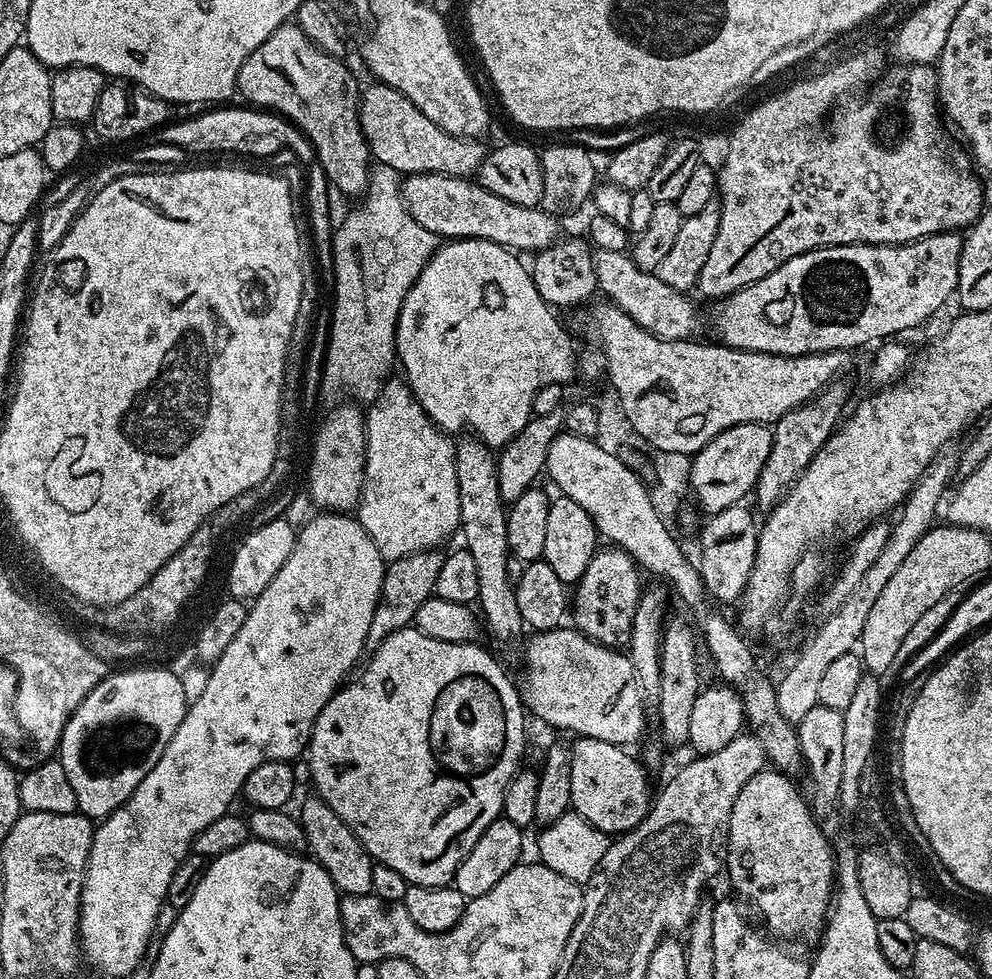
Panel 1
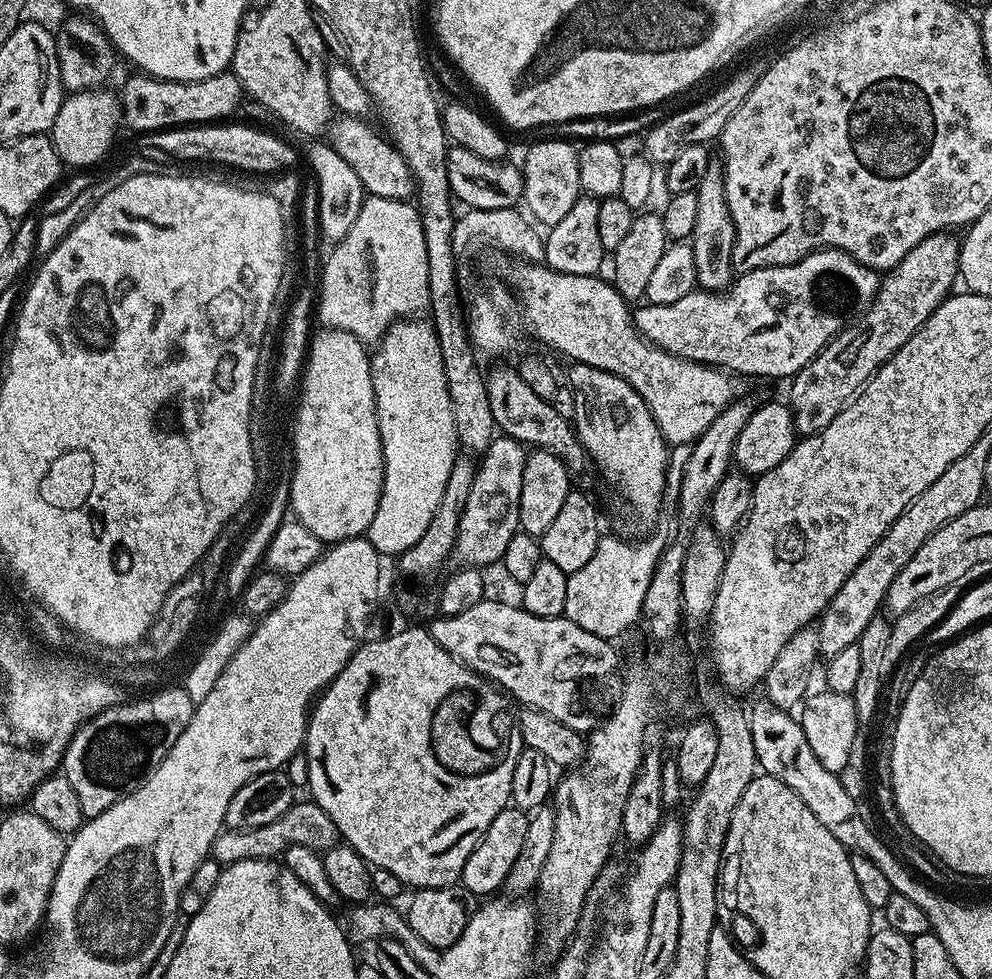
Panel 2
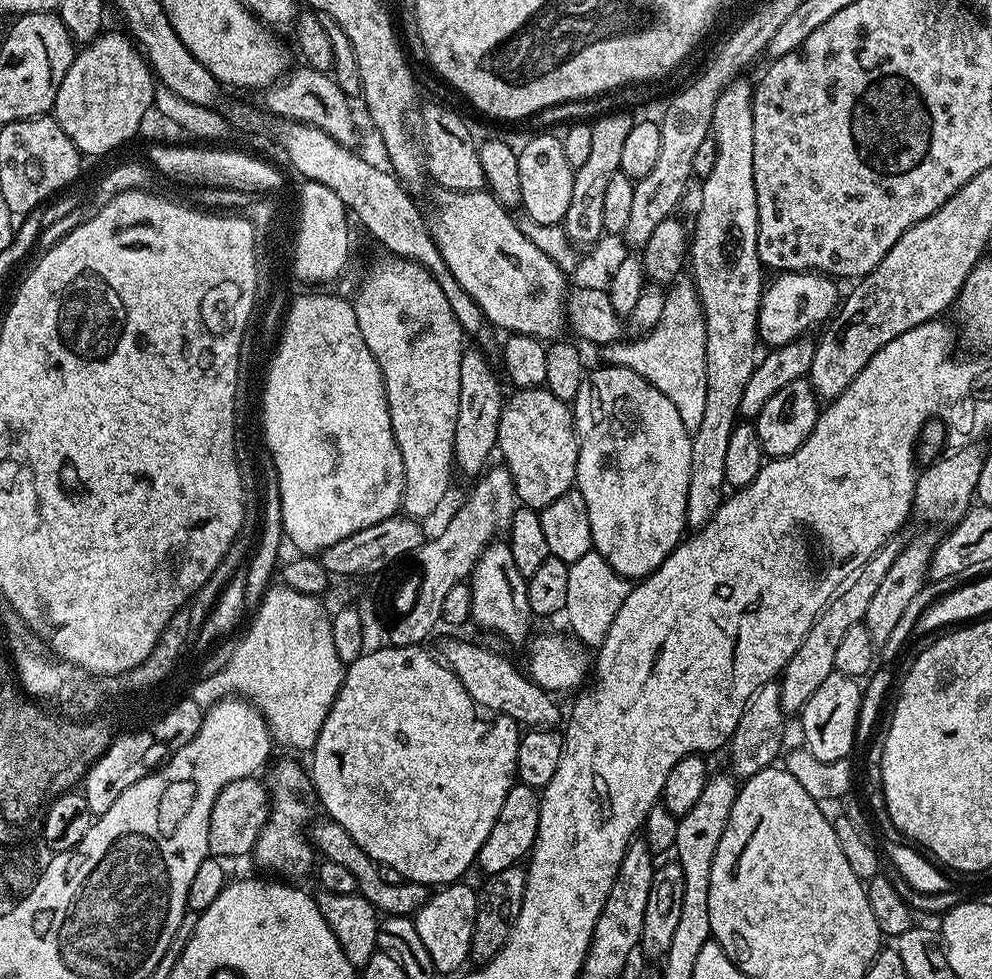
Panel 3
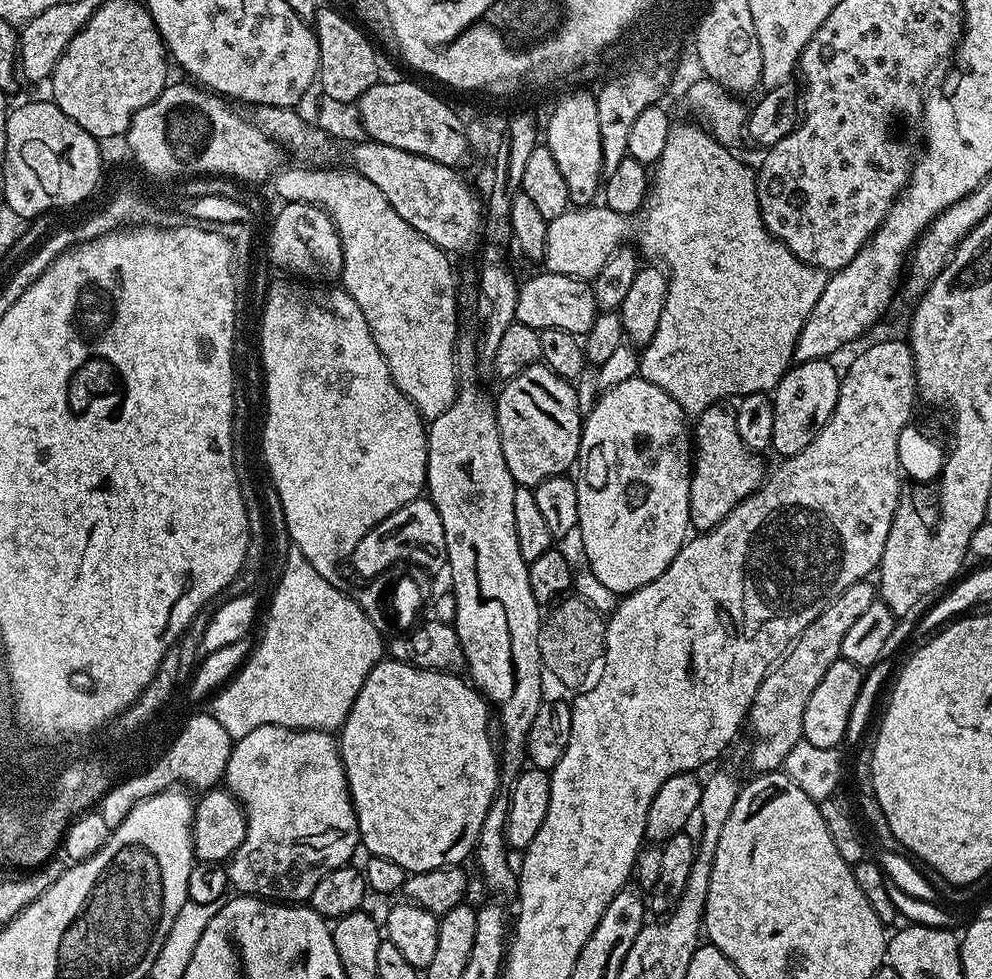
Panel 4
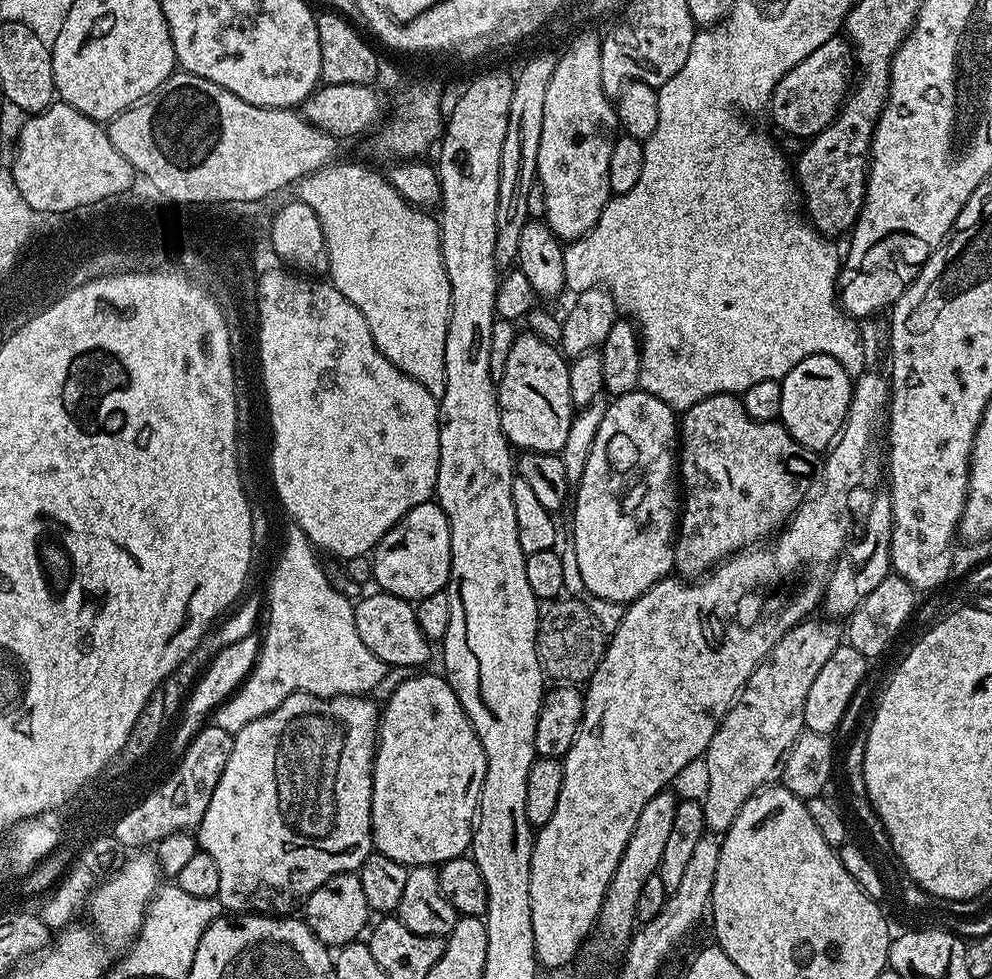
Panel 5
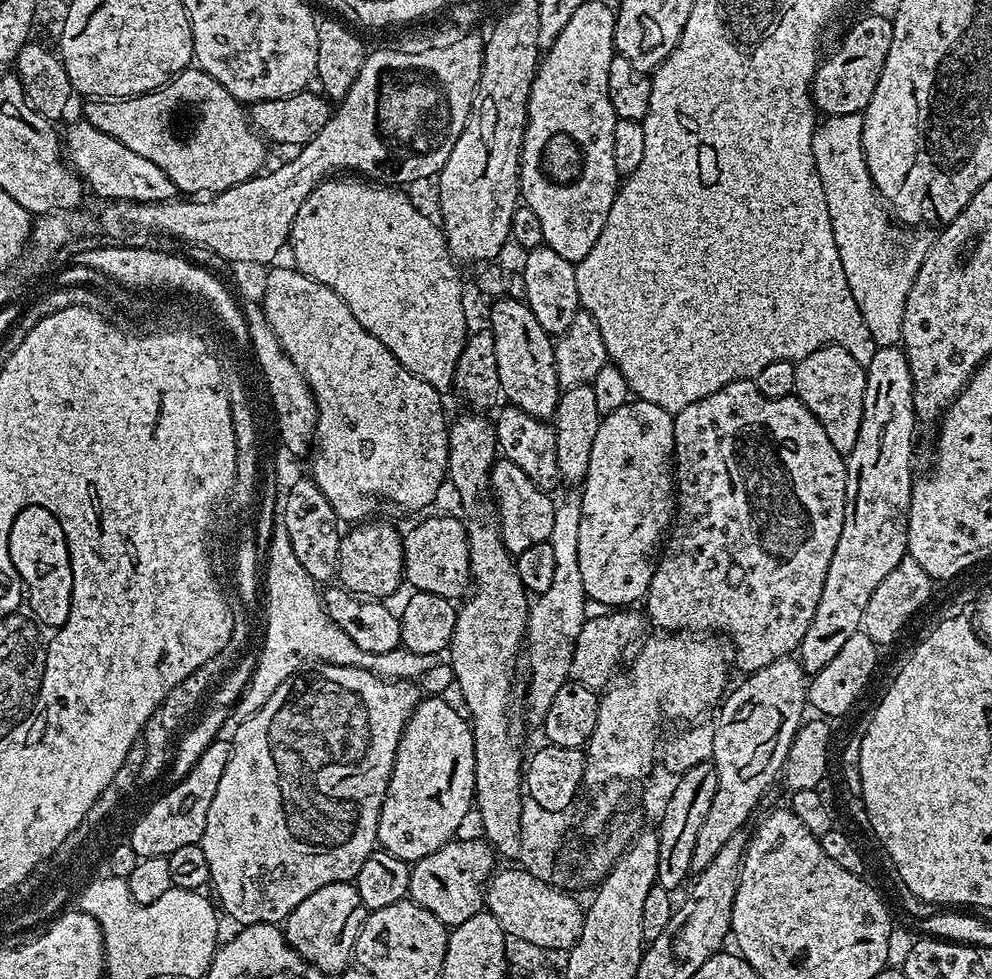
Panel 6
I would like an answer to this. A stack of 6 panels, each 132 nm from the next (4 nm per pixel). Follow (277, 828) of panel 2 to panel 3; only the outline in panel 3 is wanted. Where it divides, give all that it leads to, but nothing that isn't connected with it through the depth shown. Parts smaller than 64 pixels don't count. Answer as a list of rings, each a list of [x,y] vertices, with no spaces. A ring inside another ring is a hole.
[[[318,818],[311,823],[311,828],[310,843],[313,849],[319,855],[321,852],[321,857],[324,860],[338,862],[338,866],[346,866],[346,870],[350,870],[350,874],[354,874],[360,895],[365,896],[376,907],[377,913],[384,916],[411,917],[428,900],[430,888],[427,884],[419,884],[405,879],[401,879],[399,884],[386,882],[386,878],[382,878],[376,861],[370,859],[366,850],[362,850],[362,846],[358,846],[358,842],[354,842],[354,838],[350,838],[350,834],[346,834],[346,830],[342,830],[342,826],[338,826],[338,822],[327,818],[321,818],[321,820]]]

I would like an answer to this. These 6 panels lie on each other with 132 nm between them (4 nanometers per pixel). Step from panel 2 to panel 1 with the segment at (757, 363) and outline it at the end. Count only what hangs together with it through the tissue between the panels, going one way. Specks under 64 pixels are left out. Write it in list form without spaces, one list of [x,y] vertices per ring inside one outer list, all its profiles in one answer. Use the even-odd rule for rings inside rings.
[[[959,231],[939,232],[933,236],[927,236],[921,240],[915,240],[909,244],[835,244],[832,248],[816,248],[813,252],[798,254],[787,260],[778,270],[766,274],[758,282],[738,290],[734,294],[723,297],[720,304],[712,312],[712,320],[716,323],[715,339],[724,343],[727,348],[737,348],[747,352],[765,352],[766,354],[778,354],[779,356],[805,356],[815,352],[842,352],[860,348],[863,344],[875,345],[877,342],[896,338],[899,332],[907,328],[916,328],[923,320],[928,320],[948,299],[953,299],[958,282],[958,266],[960,265],[960,251],[964,241]]]

